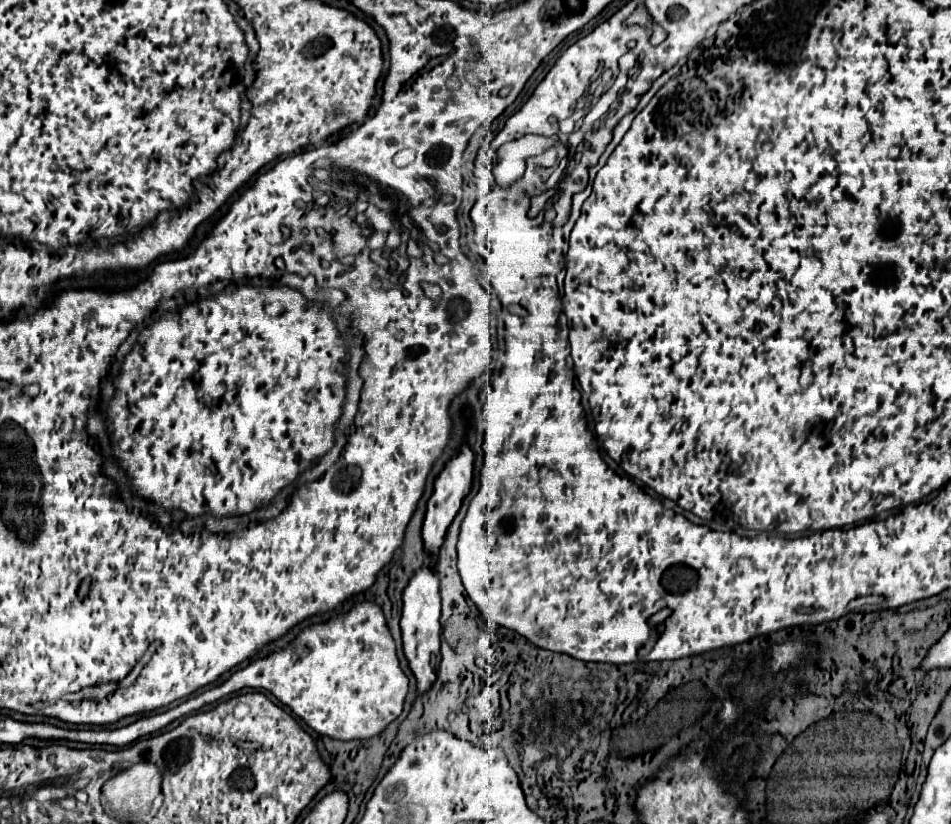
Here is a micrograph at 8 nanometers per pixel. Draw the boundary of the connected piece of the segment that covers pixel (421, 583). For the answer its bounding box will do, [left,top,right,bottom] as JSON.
[400,566,440,692]

